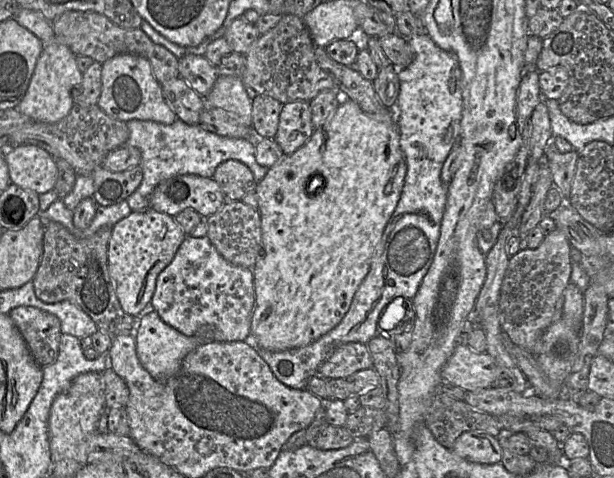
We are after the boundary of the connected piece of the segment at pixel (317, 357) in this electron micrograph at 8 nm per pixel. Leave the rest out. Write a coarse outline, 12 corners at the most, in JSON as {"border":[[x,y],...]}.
{"border":[[422,32],[398,69],[406,175],[350,307],[332,330],[257,348],[298,390],[343,344],[367,344],[427,273],[463,112],[456,57]]}

